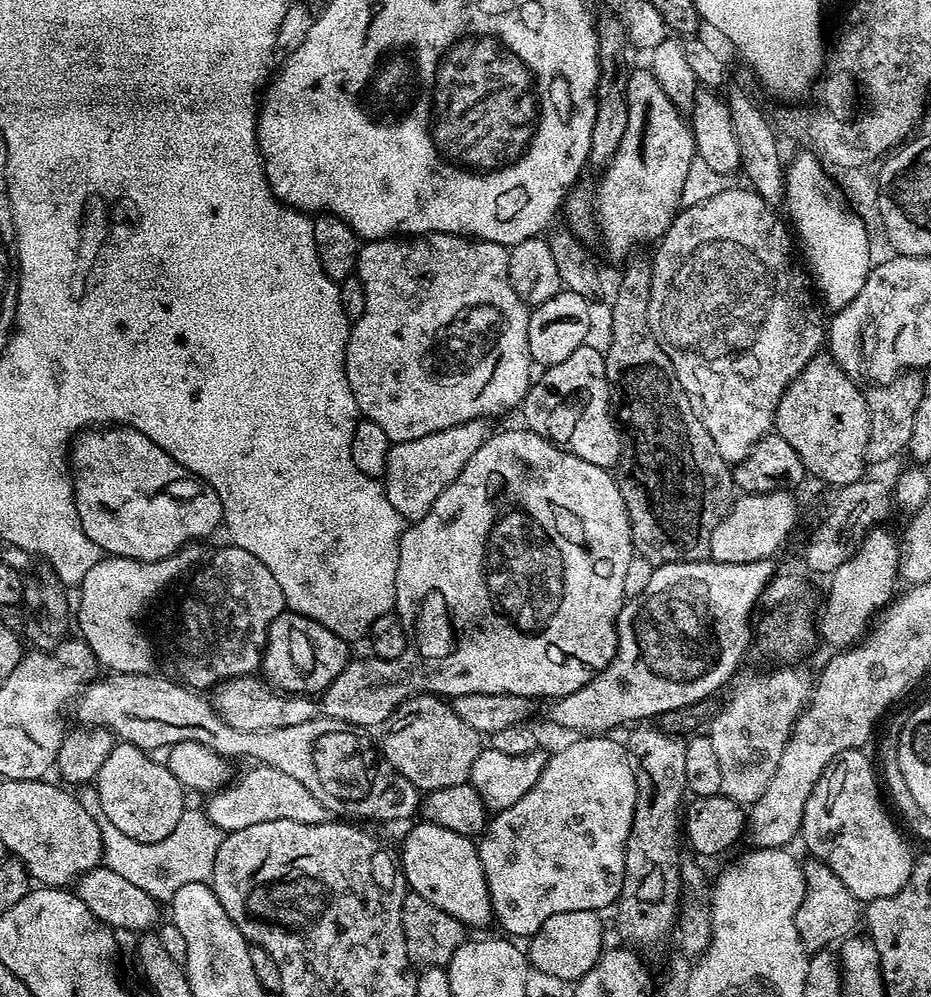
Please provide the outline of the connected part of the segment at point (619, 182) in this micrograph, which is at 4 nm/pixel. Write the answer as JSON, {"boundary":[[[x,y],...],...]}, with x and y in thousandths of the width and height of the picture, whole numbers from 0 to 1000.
{"boundary":[[[680,67],[675,74],[675,89],[672,90],[677,122],[672,134],[662,151],[662,157],[652,165],[649,186],[640,197],[640,217],[644,220],[644,229],[649,232],[649,249],[666,261],[669,257],[680,256],[682,245],[692,245],[695,241],[708,242],[715,230],[721,227],[731,212],[733,191],[737,187],[737,175],[741,175],[743,161],[749,159],[748,143],[743,137],[740,121],[733,117],[731,109],[726,107],[720,98],[715,98],[715,90],[707,86],[695,67]]]}

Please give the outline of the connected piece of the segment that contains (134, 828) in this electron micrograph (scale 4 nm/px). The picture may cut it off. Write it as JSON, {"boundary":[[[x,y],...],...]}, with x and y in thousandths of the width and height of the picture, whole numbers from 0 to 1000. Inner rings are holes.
{"boundary":[[[126,745],[106,772],[101,787],[110,812],[129,835],[148,845],[176,843],[199,814],[199,791],[177,765],[163,762],[160,755],[142,746]]]}

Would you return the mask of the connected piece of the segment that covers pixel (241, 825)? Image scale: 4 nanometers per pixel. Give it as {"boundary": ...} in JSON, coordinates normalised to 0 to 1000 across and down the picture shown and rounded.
{"boundary":[[[271,768],[266,775],[234,794],[222,799],[221,815],[227,825],[236,830],[241,837],[264,832],[264,828],[273,828],[277,824],[294,824],[310,822],[311,824],[329,824],[330,826],[347,826],[353,821],[352,815],[320,784],[320,780],[311,780],[311,776],[303,776],[303,772]]]}

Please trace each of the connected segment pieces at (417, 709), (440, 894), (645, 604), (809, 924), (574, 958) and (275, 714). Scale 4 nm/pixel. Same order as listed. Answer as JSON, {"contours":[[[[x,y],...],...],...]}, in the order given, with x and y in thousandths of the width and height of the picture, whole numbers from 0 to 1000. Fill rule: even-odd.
{"contours":[[[[452,696],[434,702],[418,714],[410,733],[406,749],[412,763],[426,778],[439,782],[452,795],[504,785],[509,760],[518,753],[518,736],[509,732],[509,728],[496,724],[496,720],[488,716],[484,705],[468,696]]],[[[444,825],[434,839],[434,852],[427,855],[432,878],[437,890],[446,898],[458,901],[462,909],[470,909],[483,917],[496,929],[520,931],[530,926],[528,902],[518,873],[512,848],[506,842],[488,832],[479,832],[469,826]]],[[[764,560],[752,561],[730,562],[726,566],[711,566],[701,569],[694,592],[690,596],[682,598],[682,600],[676,601],[662,617],[662,659],[629,688],[625,688],[619,694],[613,694],[611,698],[604,698],[592,703],[593,722],[599,729],[611,730],[612,733],[619,734],[614,736],[653,736],[656,735],[656,730],[662,730],[665,726],[676,725],[675,727],[678,727],[680,724],[694,724],[697,723],[694,721],[698,718],[708,720],[714,714],[742,711],[748,708],[743,706],[758,701],[764,694],[771,693],[778,685],[781,687],[792,677],[793,672],[791,672],[791,669],[794,668],[795,661],[798,660],[799,653],[803,650],[803,641],[807,640],[808,634],[810,638],[810,630],[803,627],[803,621],[807,620],[808,613],[812,610],[812,605],[817,605],[821,592],[831,579],[830,563],[824,561],[806,564],[805,566],[777,566]]],[[[868,861],[863,864],[866,893],[861,901],[861,909],[857,909],[855,928],[857,941],[869,956],[880,955],[894,949],[894,946],[905,944],[921,934],[919,926],[925,926],[926,911],[919,899],[904,889],[904,881],[892,873],[882,863]],[[924,910],[924,911],[923,911]]],[[[606,914],[592,918],[576,934],[565,951],[568,968],[599,983],[622,984],[633,978],[648,958],[646,918],[636,914]]],[[[274,677],[237,682],[227,691],[226,705],[238,724],[247,724],[247,728],[252,728],[256,732],[278,734],[303,732],[307,728],[324,728],[324,724],[333,724],[342,714],[340,703],[334,697],[302,694]]]]}

